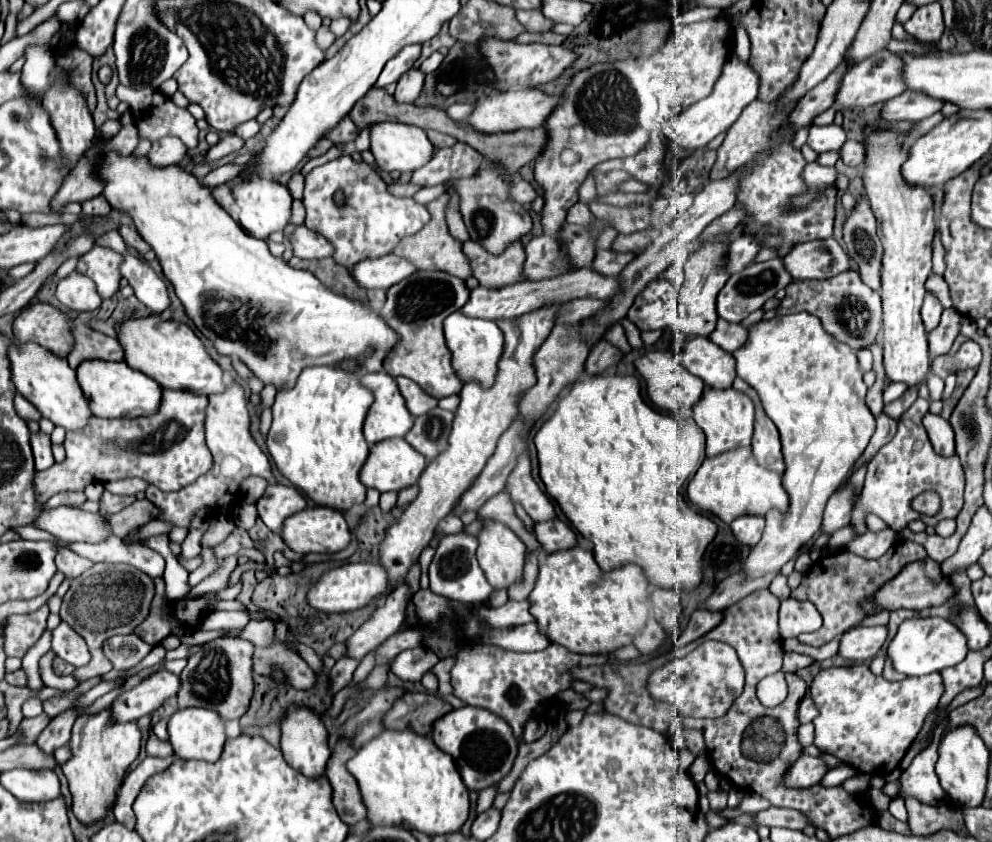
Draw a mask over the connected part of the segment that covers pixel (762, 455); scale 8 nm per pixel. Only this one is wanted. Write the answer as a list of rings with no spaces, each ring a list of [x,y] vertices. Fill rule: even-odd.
[[[738,376],[732,386],[736,390],[748,394],[756,406],[756,422],[754,422],[754,436],[752,436],[756,462],[764,468],[768,468],[768,464],[770,464],[772,472],[782,474],[784,472],[784,458],[782,458],[782,450],[780,450],[780,436],[778,436],[778,430],[772,424],[772,420],[766,416],[760,400],[758,400],[758,394],[754,392],[754,388],[750,388],[750,384],[746,384]]]

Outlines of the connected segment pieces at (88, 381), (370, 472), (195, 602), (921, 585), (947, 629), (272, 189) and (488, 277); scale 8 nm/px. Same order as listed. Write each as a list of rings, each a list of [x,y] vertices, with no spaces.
[[[88,360],[76,368],[78,384],[82,394],[90,400],[90,412],[98,418],[138,418],[150,416],[156,412],[162,388],[148,378],[146,374],[130,368],[126,362],[104,362],[104,360]]]
[[[404,438],[382,440],[382,444],[370,446],[370,454],[360,470],[360,482],[366,488],[376,488],[380,492],[398,492],[416,484],[424,468],[426,458]]]
[[[156,578],[154,582],[156,582],[156,596],[152,600],[150,616],[136,628],[136,634],[150,646],[160,644],[166,636],[174,632],[174,628],[194,632],[196,626],[208,618],[208,614],[214,610],[214,604],[218,602],[218,598],[212,592],[206,592],[196,598],[178,600],[178,608],[166,606],[164,580]]]
[[[924,558],[924,560],[916,560],[912,564],[908,564],[898,576],[894,576],[894,580],[888,580],[880,590],[878,596],[874,596],[874,600],[866,600],[866,608],[878,608],[882,610],[924,610],[924,608],[934,608],[934,606],[942,606],[946,600],[950,600],[954,596],[954,586],[950,576],[942,576],[940,570],[940,562],[932,560],[932,558]]]
[[[910,618],[900,624],[898,634],[888,646],[888,656],[894,662],[894,668],[906,676],[924,676],[932,672],[942,672],[944,668],[950,668],[964,660],[968,652],[966,636],[962,630],[946,620],[946,618]]]
[[[258,176],[258,180],[246,180],[246,184],[234,184],[234,180],[230,180],[226,184],[212,188],[212,196],[254,238],[264,240],[272,232],[284,230],[284,226],[290,220],[290,206],[292,206],[290,190],[272,178]]]
[[[466,240],[464,252],[470,260],[472,276],[484,288],[502,288],[506,284],[516,284],[518,280],[526,280],[522,276],[524,264],[524,248],[520,242],[510,244],[502,256],[492,256],[480,244]]]

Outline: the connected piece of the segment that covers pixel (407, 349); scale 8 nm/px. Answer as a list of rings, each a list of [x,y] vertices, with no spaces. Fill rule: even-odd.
[[[420,270],[414,276],[394,284],[388,290],[388,298],[384,308],[380,310],[382,320],[394,332],[398,332],[398,344],[390,350],[390,356],[384,360],[384,372],[390,376],[406,376],[414,380],[420,388],[424,388],[434,398],[444,398],[450,394],[458,394],[462,390],[462,382],[456,378],[450,364],[450,350],[444,344],[442,320],[452,312],[462,308],[468,302],[468,286],[446,272],[426,272]]]

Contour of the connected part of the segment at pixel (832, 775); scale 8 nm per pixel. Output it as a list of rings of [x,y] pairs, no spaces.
[[[842,764],[840,768],[830,770],[830,772],[824,776],[822,784],[824,784],[824,786],[840,786],[844,780],[848,780],[848,778],[852,778],[852,776],[856,776],[856,774],[858,774],[856,768],[850,768],[850,766]]]

